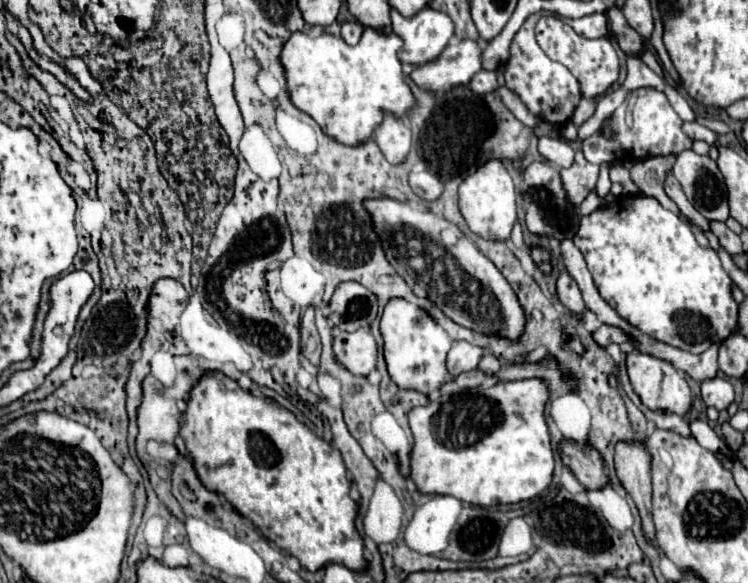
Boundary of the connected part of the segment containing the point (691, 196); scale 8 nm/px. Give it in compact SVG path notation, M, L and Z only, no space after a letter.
M685 150L673 166L687 200L709 220L725 222L729 218L727 188L717 164L709 156Z

